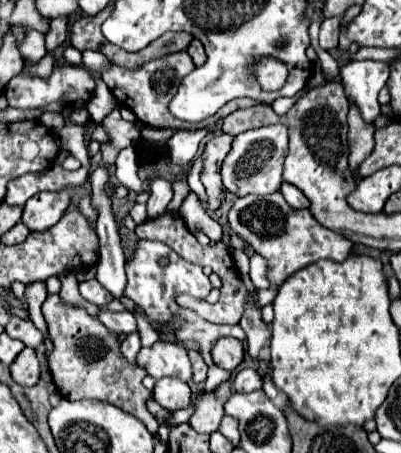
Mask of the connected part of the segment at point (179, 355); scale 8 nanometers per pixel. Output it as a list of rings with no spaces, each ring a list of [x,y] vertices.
[[[157,341],[151,347],[143,347],[137,355],[139,367],[143,367],[153,379],[177,377],[181,381],[191,379],[191,363],[185,347],[179,343]]]

